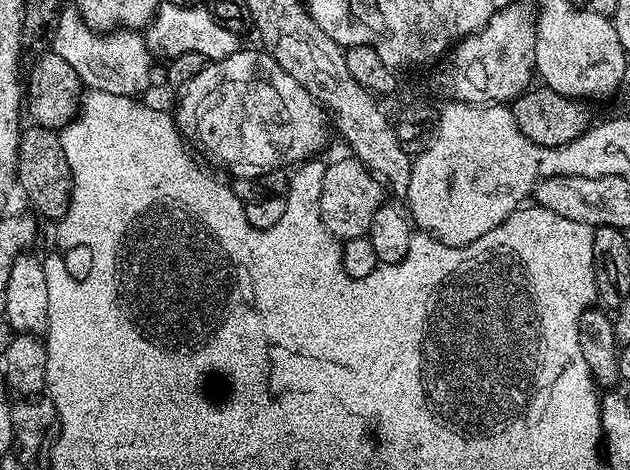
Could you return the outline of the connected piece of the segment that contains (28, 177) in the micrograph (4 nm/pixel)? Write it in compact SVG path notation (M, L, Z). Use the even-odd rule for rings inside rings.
M33 124L23 129L19 142L17 183L19 187L22 186L25 198L33 204L31 207L41 217L44 215L53 222L64 219L72 197L72 175L66 160L66 152L62 149L60 135L55 129Z

